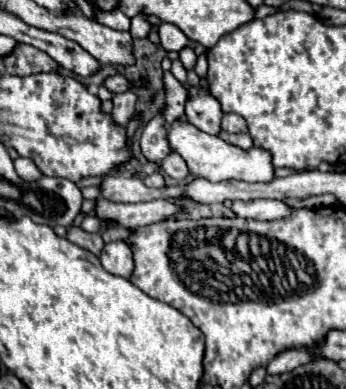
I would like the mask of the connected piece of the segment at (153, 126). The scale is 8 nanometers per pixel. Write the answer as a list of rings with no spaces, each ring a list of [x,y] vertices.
[[[158,112],[142,130],[140,146],[142,146],[142,154],[146,156],[146,160],[162,162],[170,154],[170,144],[168,144],[166,134],[168,132],[164,124],[164,116],[162,112]]]

